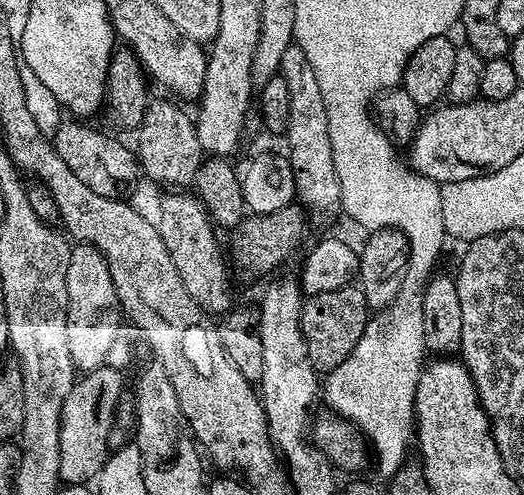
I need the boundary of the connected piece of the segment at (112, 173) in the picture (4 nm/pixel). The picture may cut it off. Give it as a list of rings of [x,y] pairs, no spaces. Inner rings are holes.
[[[63,120],[56,128],[52,141],[60,160],[64,160],[64,164],[68,164],[68,168],[72,168],[75,176],[85,186],[92,188],[92,192],[109,198],[125,199],[126,193],[137,184],[138,178],[140,179],[140,167],[135,151],[98,130],[92,130],[82,122],[85,121]]]

